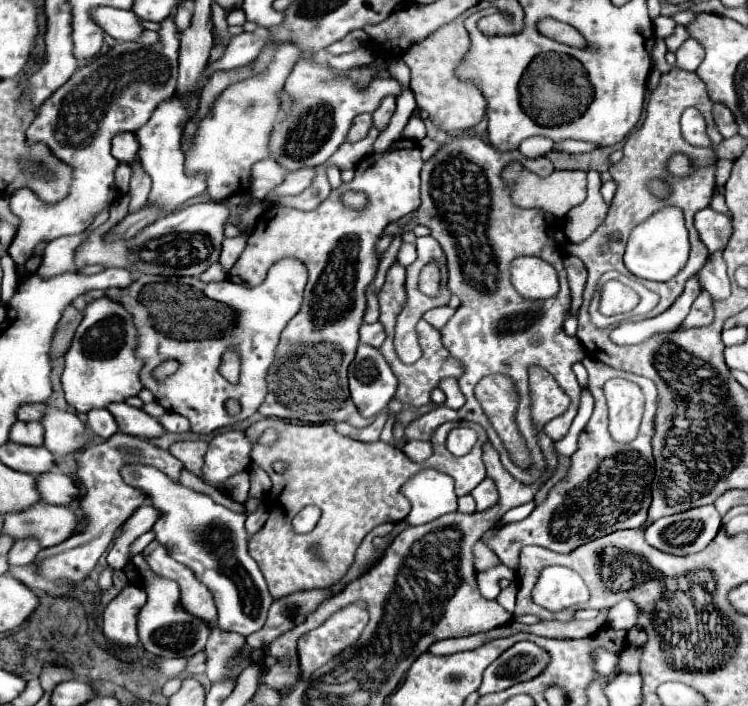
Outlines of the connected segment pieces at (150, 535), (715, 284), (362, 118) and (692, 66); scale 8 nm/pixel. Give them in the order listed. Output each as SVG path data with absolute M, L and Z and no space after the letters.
M151 530L138 537L131 545L130 558L141 553L144 548L155 539L155 533Z
M722 251L708 255L704 267L696 273L704 291L712 295L712 299L724 299L730 293L730 281L726 275L726 263Z
M368 113L358 115L358 117L352 121L352 127L350 127L350 131L348 131L346 141L348 141L348 143L356 143L356 141L364 139L370 127L372 127L372 115L368 115Z
M686 39L676 51L676 67L684 71L696 71L702 59L704 59L704 49L694 39Z

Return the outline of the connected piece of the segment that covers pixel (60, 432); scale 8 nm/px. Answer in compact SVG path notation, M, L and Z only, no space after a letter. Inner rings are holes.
M46 407L42 417L44 447L54 455L68 455L86 445L86 425L70 411Z

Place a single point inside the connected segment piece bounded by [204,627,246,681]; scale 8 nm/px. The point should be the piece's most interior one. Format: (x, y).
(222, 645)

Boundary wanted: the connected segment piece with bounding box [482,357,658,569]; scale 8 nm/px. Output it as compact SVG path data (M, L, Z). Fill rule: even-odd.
M586 357L582 365L588 369L588 383L596 399L596 405L588 425L578 437L578 449L572 455L568 473L564 475L562 481L558 481L552 487L548 497L526 519L492 527L482 535L482 543L488 549L492 549L500 557L500 561L510 569L518 569L518 553L526 545L540 545L556 553L570 553L572 549L598 537L604 537L612 531L642 527L648 519L648 509L652 503L650 483L654 479L654 457L650 439L654 433L654 413L658 399L656 385L650 379L608 367L590 357ZM612 377L630 377L630 381L638 381L646 397L640 433L632 443L626 445L612 441L610 431L606 429L608 417L602 387Z

